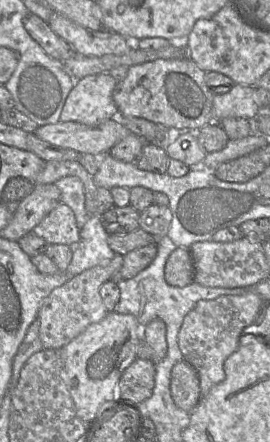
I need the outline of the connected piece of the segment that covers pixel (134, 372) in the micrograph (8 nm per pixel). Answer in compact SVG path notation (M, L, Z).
M136 359L123 373L118 397L139 406L149 399L155 387L156 366L152 360Z

